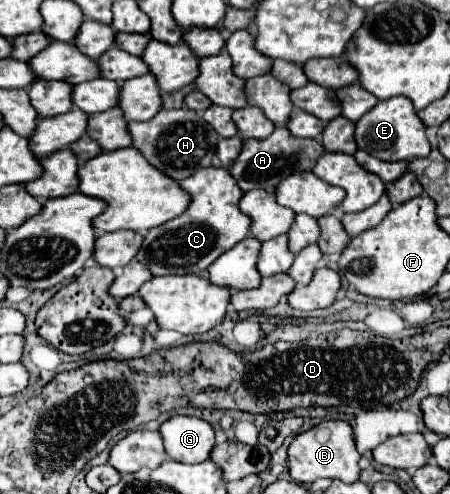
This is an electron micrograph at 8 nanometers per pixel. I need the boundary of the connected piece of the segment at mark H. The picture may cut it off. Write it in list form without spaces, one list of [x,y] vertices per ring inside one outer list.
[[[189,108],[159,110],[157,116],[147,122],[129,122],[127,132],[133,138],[133,148],[137,148],[151,166],[173,180],[183,180],[201,168],[209,168],[215,156],[215,144],[219,142],[217,132],[203,120],[201,112]]]

